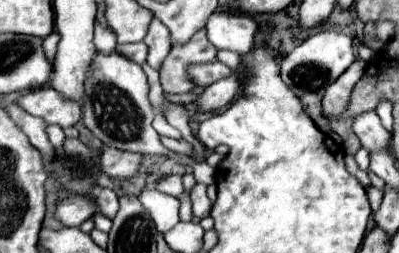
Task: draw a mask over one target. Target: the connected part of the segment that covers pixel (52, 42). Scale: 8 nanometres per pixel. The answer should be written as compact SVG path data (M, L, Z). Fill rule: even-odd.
M54 31L50 37L44 39L44 53L48 57L48 61L54 65L54 57L56 57L56 47L58 47L58 41L60 41L60 35Z

